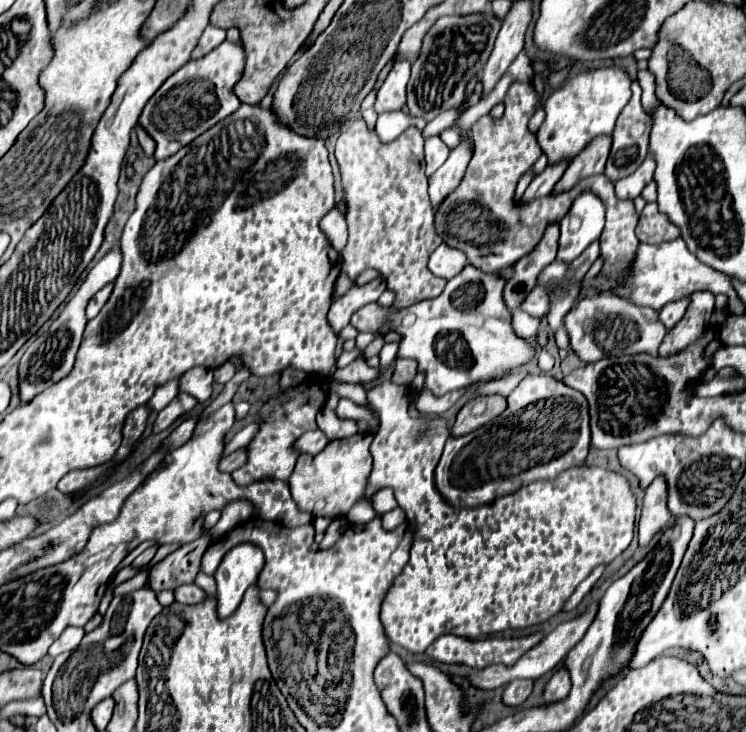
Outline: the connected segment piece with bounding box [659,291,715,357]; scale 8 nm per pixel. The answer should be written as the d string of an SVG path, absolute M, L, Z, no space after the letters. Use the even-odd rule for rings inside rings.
M695 291L689 299L691 301L683 319L665 335L659 347L661 357L675 355L681 349L687 349L687 345L693 345L699 337L703 337L711 321L715 309L715 295L707 291Z

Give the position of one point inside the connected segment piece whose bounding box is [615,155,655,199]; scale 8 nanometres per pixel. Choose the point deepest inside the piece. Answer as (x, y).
(629, 187)

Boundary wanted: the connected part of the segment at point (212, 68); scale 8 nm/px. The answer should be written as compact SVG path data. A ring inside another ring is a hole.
M223 41L211 53L201 59L191 59L179 71L175 71L159 91L147 101L139 125L157 143L157 161L177 153L195 137L205 133L211 125L217 125L231 113L235 113L241 101L233 93L233 85L239 81L245 67L243 45Z

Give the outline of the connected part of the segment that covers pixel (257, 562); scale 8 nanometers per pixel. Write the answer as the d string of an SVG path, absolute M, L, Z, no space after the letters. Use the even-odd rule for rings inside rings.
M253 543L235 545L215 571L217 581L217 613L221 619L229 617L241 603L243 593L257 581L263 567L263 551Z

